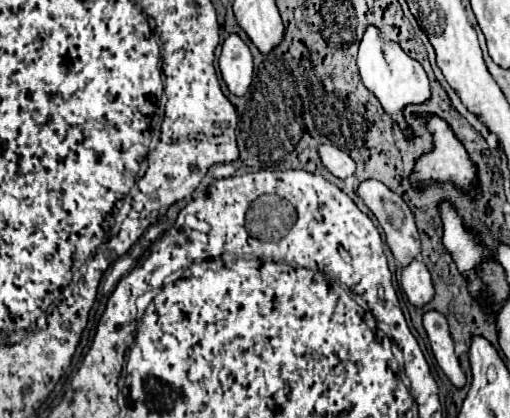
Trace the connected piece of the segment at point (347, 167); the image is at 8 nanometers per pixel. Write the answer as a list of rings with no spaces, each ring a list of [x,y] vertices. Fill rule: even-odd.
[[[325,144],[325,146],[319,146],[319,156],[321,156],[321,162],[325,164],[325,168],[333,176],[345,180],[355,174],[355,162],[351,160],[351,156],[347,152]]]

